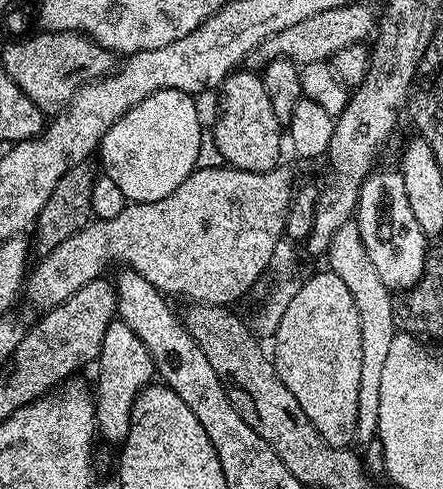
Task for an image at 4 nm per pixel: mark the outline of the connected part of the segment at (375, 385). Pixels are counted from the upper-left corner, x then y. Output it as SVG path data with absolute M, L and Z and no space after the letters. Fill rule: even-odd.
M348 222L345 226L341 226L341 230L337 230L337 234L333 238L331 243L331 250L329 253L329 264L330 271L337 274L337 278L341 278L341 282L345 282L345 286L349 286L349 294L353 294L353 306L357 306L357 318L361 322L361 382L357 385L357 430L355 431L355 440L360 445L366 446L371 443L372 440L376 439L379 430L379 411L381 410L381 373L385 367L385 361L389 355L389 346L393 342L393 338L397 334L395 327L395 305L393 303L393 293L390 288L385 286L385 282L381 282L381 277L377 274L377 269L373 267L373 262L369 258L369 250L365 250L365 242L361 240L361 234L359 233L359 225L354 222Z

